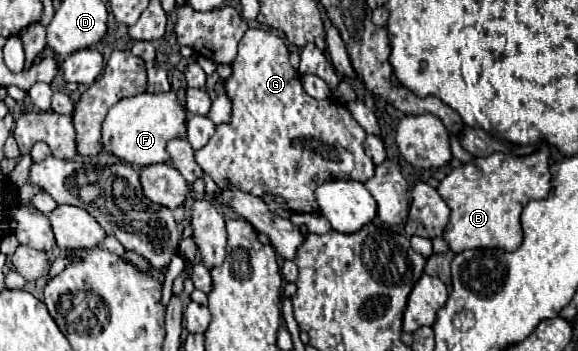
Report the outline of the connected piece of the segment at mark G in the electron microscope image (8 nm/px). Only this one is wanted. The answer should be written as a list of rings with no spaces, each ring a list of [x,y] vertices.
[[[250,28],[238,46],[238,56],[232,62],[232,76],[224,80],[226,96],[232,100],[232,118],[228,124],[216,126],[216,132],[206,146],[194,150],[198,166],[220,186],[232,184],[242,192],[262,196],[272,194],[286,200],[292,212],[318,212],[314,190],[330,180],[366,182],[374,176],[374,162],[364,154],[366,132],[350,116],[346,106],[334,100],[316,100],[308,96],[300,84],[298,72],[290,66],[290,52],[284,40],[262,28]]]

